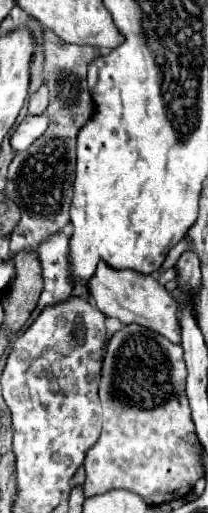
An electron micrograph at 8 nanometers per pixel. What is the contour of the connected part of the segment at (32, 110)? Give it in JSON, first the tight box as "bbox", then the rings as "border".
{"bbox":[29,86,49,114],"border":[[[41,86],[31,98],[29,98],[29,114],[43,114],[49,102],[49,90]]]}

